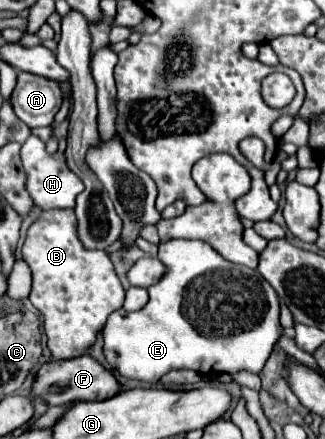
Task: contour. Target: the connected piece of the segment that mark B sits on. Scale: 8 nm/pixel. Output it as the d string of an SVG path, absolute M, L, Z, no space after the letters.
M72 208L48 210L30 226L22 246L22 258L32 270L32 292L28 300L42 314L44 332L52 356L74 358L94 344L110 312L122 308L124 288L104 250L86 250L78 242L78 220Z

